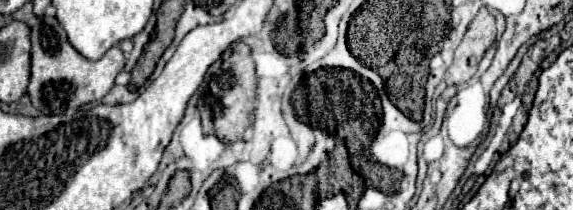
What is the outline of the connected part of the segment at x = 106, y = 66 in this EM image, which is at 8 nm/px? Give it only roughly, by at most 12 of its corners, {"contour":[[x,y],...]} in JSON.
{"contour":[[53,16],[31,26],[27,94],[41,114],[101,100],[119,46],[87,60]]}

